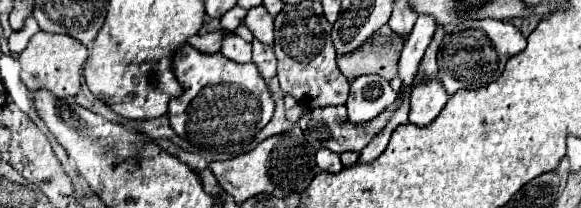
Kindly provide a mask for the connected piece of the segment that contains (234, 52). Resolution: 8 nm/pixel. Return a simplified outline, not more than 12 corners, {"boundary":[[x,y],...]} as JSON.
{"boundary":[[222,32],[220,52],[234,62],[250,62],[252,44]]}

